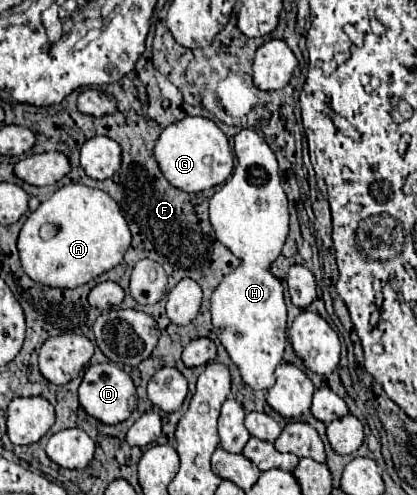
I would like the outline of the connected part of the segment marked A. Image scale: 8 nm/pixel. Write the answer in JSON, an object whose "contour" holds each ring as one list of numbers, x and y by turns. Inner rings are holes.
{"contour":[[64,185,28,215,18,237,18,253,22,269,32,281,46,287,74,289,122,263,130,241,132,235,126,219,108,193,86,185],[42,225,56,227,56,235,42,239]]}

